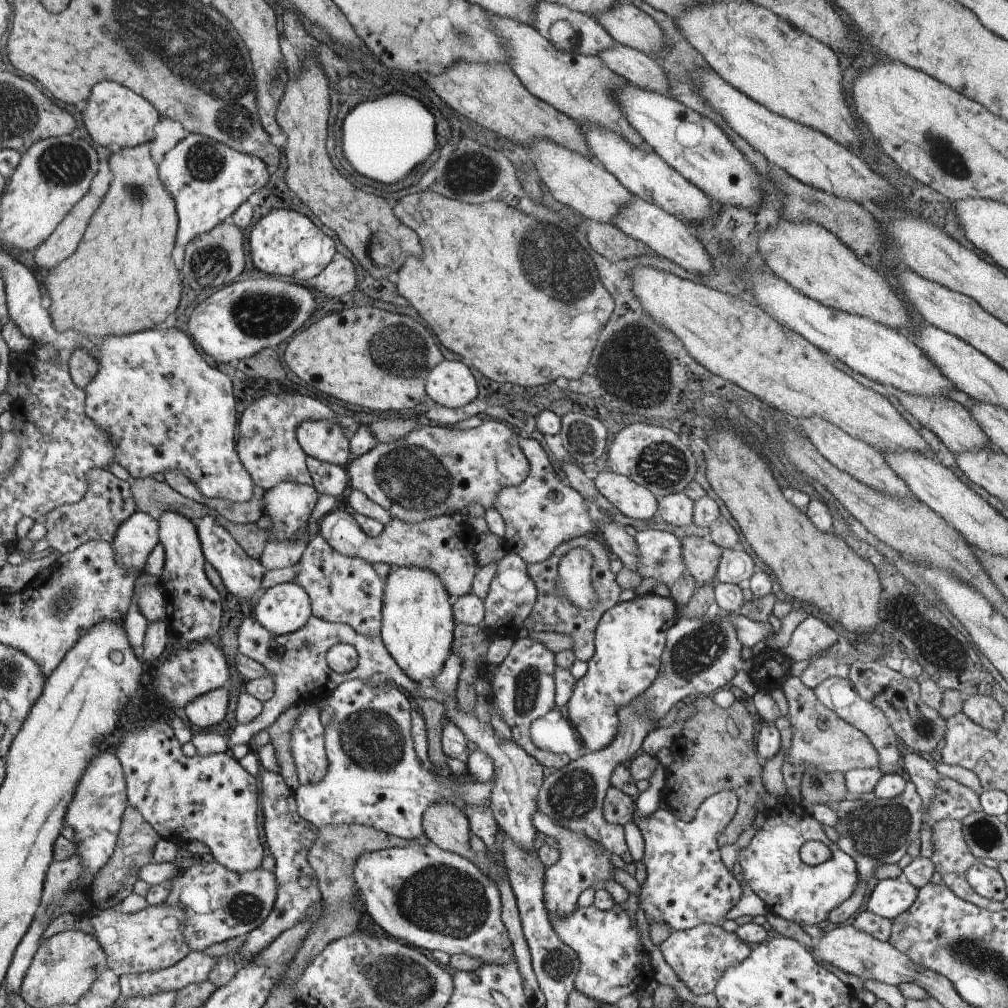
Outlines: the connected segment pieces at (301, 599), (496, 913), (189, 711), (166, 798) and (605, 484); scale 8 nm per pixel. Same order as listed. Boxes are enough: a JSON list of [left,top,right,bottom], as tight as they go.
[[254,583,313,635],[353,843,515,966],[184,687,228,728],[115,718,264,872],[593,469,659,521]]

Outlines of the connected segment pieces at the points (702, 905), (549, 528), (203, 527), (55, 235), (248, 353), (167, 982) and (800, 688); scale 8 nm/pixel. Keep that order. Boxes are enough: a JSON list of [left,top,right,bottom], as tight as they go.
[[637,791,742,933],[494,437,594,564],[198,516,268,600],[35,192,101,270],[188,274,312,363],[119,951,217,998],[782,677,878,802]]

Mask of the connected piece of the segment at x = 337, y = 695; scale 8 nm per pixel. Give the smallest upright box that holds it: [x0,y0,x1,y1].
[293,680,466,840]

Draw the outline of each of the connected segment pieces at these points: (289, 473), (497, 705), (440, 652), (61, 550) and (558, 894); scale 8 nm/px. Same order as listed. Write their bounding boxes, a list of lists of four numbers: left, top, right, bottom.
[[237,392,360,490],[489,635,571,770],[382,566,454,683],[40,468,137,555],[532,811,615,922]]

